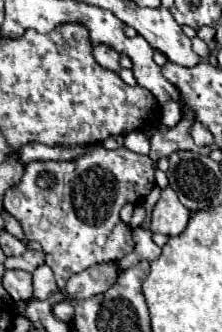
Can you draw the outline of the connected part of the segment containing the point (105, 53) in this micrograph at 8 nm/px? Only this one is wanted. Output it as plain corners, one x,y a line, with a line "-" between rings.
95,45
93,49
93,55
97,59
97,63
105,69
111,69
111,71
119,71
119,53
115,49
111,49
109,45

